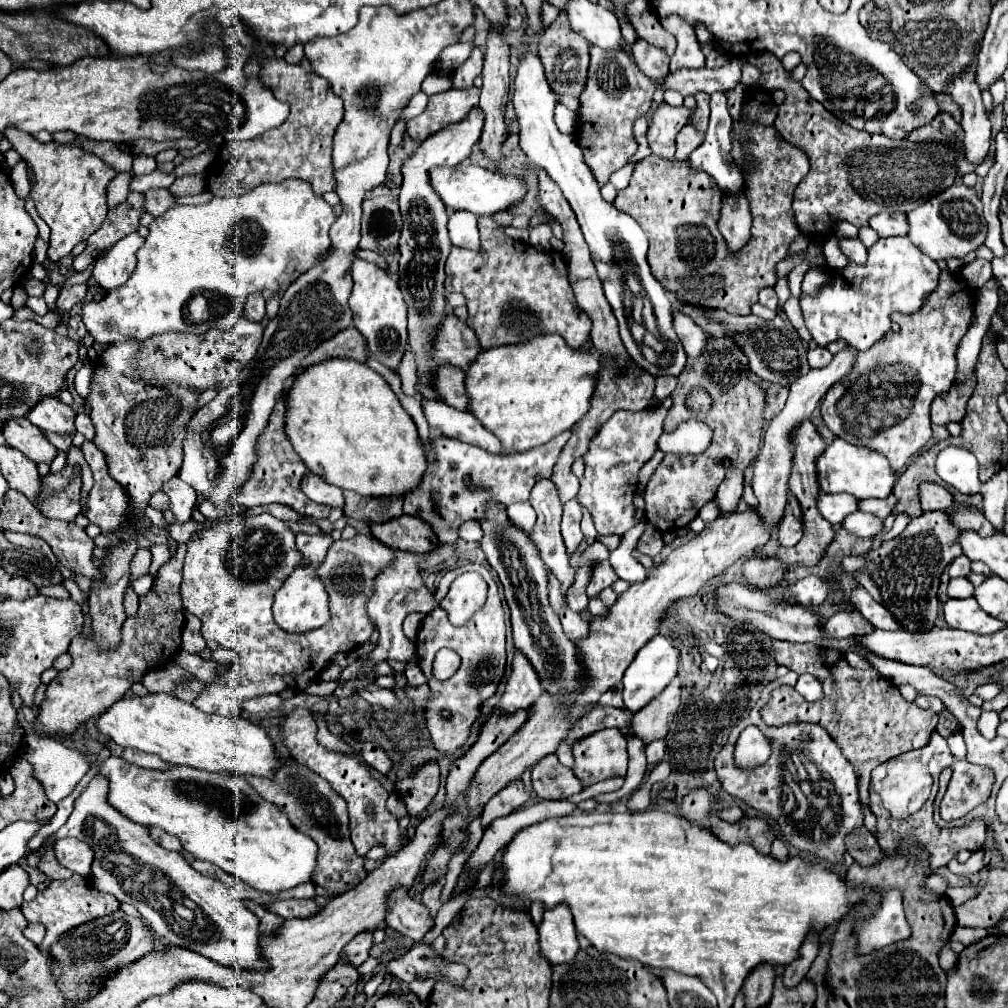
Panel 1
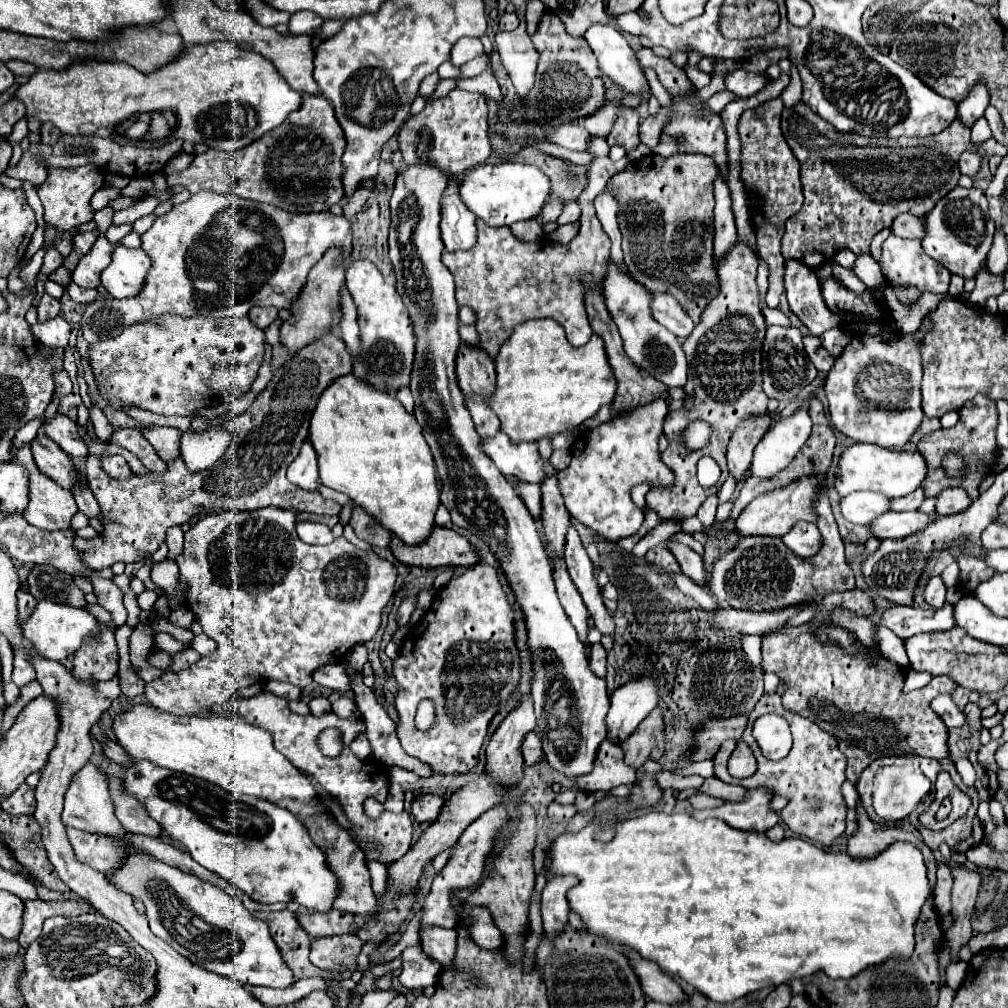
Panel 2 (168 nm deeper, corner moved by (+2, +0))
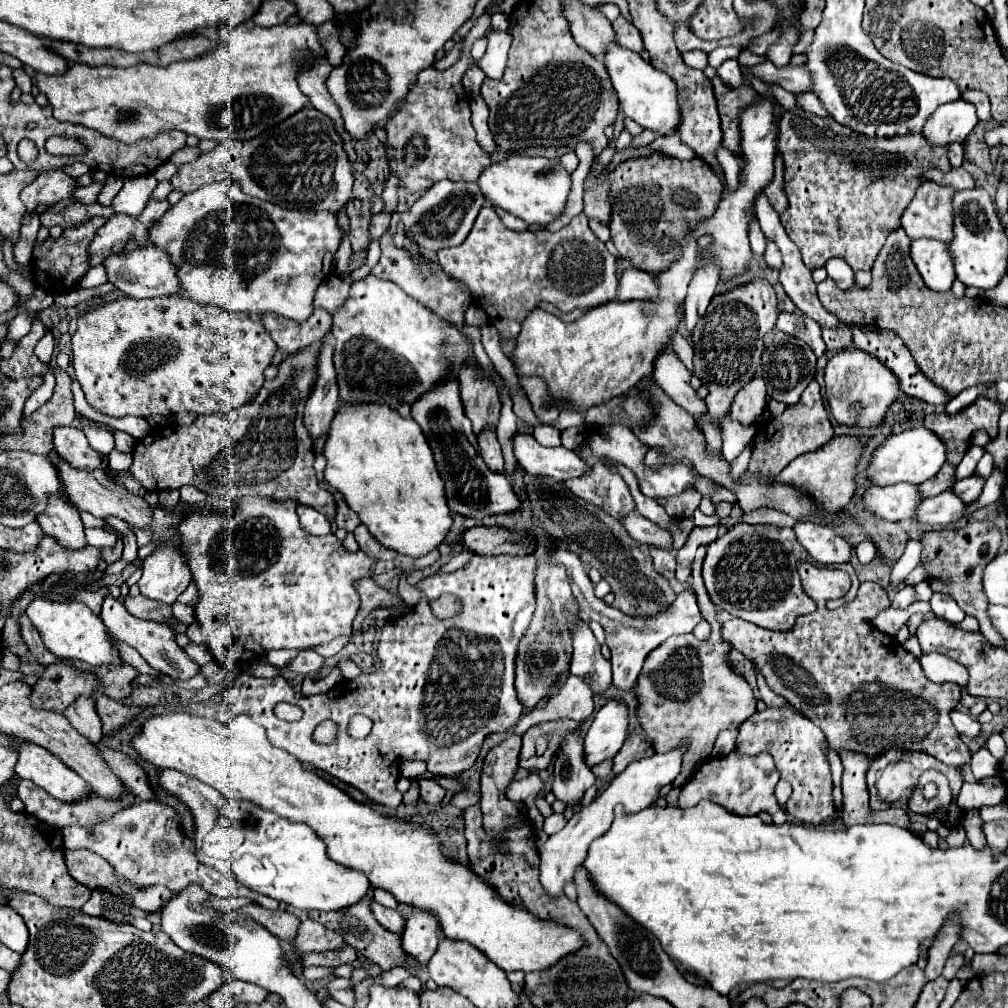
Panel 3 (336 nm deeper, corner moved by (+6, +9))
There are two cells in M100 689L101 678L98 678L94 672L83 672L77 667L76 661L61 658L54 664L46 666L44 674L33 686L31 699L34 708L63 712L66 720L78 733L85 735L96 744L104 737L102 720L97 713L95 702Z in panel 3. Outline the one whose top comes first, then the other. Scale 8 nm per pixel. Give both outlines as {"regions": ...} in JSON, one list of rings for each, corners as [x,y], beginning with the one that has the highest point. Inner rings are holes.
{"regions":[[[[61,658],[46,666],[44,674],[33,686],[31,699],[34,708],[63,712],[78,697],[96,699],[100,689],[101,678],[94,672],[83,672],[76,661]]],[[[78,697],[77,701],[67,706],[63,714],[70,725],[90,741],[96,744],[103,740],[102,720],[97,713],[95,699]]]]}

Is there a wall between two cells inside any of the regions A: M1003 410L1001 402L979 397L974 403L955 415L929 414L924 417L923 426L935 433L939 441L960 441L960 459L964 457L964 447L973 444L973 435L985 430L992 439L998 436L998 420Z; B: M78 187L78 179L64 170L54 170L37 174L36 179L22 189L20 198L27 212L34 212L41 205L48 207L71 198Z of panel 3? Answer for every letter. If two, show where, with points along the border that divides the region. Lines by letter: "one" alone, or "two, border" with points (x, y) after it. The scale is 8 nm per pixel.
A: one
B: one

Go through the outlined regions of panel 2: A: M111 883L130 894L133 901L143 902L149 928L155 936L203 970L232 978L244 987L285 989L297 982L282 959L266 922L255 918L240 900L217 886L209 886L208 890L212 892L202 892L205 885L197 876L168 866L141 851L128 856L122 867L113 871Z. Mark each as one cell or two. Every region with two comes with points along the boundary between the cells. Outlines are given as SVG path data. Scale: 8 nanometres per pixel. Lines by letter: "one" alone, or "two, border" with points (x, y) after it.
A: one

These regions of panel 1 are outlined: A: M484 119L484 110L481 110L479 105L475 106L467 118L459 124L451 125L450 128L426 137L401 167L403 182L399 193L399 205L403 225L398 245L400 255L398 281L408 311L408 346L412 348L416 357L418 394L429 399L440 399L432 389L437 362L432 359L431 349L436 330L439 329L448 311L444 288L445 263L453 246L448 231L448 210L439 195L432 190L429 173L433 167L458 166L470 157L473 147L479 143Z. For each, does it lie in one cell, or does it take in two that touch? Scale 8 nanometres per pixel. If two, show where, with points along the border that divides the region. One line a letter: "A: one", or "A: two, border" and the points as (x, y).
A: one

